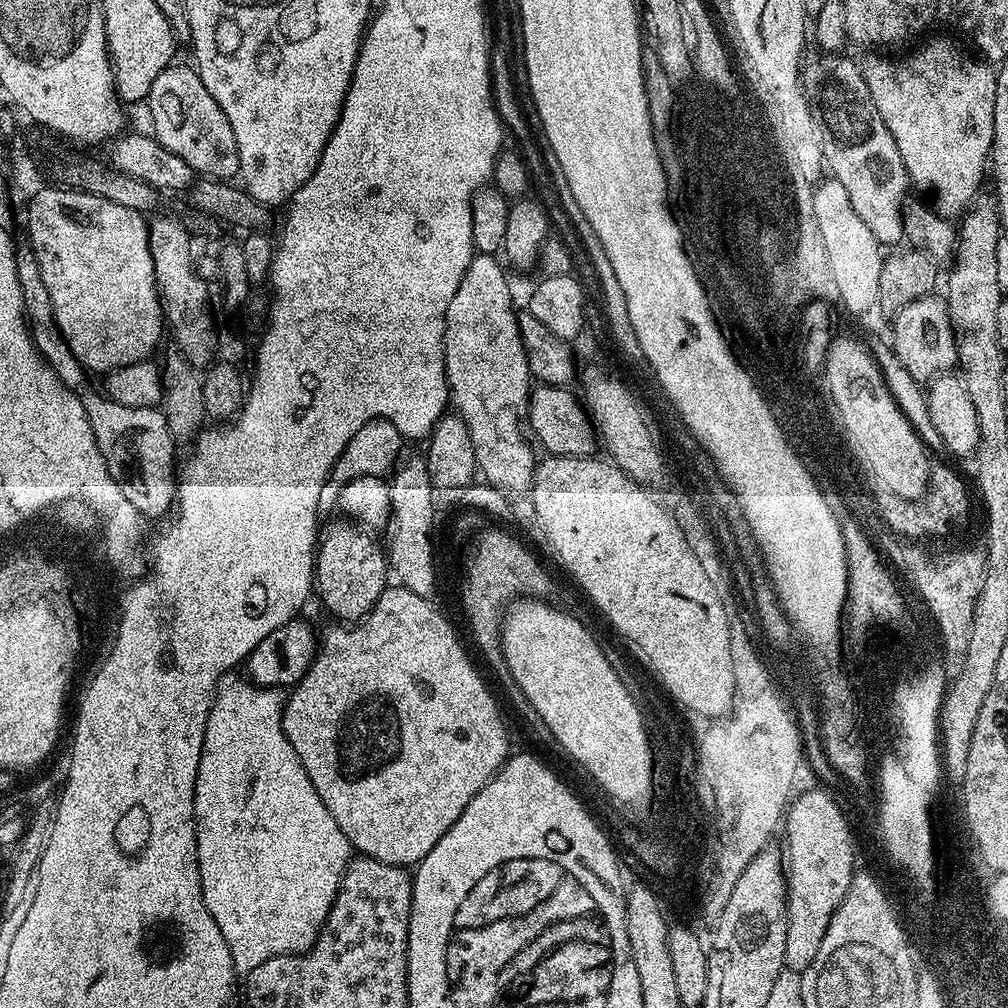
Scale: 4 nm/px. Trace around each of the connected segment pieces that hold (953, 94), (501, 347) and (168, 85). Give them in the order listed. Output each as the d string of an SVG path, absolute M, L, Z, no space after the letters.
M932 40L929 44L922 45L917 52L912 52L909 56L902 57L901 60L883 60L883 58L880 57L883 55L872 54L869 55L872 57L866 62L863 61L862 64L866 86L870 88L870 98L874 102L874 106L878 106L878 114L882 114L882 122L886 122L886 130L890 130L890 134L894 138L894 142L898 146L898 154L902 154L902 162L908 171L909 181L911 181L915 187L917 184L922 191L929 192L929 194L932 195L932 200L930 199L931 207L945 218L959 217L961 213L973 203L971 200L975 198L976 191L979 190L980 183L983 182L984 176L986 180L986 169L989 167L990 157L992 155L994 118L996 117L994 114L994 102L996 101L997 69L993 67L991 63L977 58L971 51L968 52L963 52L952 40Z
M492 254L473 255L454 298L450 298L444 319L444 374L448 381L451 403L454 408L456 404L455 411L470 430L470 442L474 442L479 475L485 476L483 479L493 489L501 488L504 492L524 494L531 489L532 476L538 463L537 457L532 457L533 445L522 427L522 413L527 409L534 381L528 371L528 359L522 346L518 312L512 309L512 296L508 293L504 272L496 259Z
M176 62L162 70L162 74L154 78L154 86L150 86L146 107L152 115L154 138L166 150L178 154L178 158L190 165L193 172L225 182L239 173L238 146L234 142L230 118L222 114L222 106L218 106L210 90L202 86L202 78L195 67L187 68Z

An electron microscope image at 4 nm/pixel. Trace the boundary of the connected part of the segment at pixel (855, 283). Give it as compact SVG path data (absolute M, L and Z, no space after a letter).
M824 178L815 185L813 202L817 224L825 239L825 258L827 275L833 280L842 294L840 304L848 312L868 312L877 307L878 274L882 274L885 253L870 234L870 226L858 218L858 213L850 202L850 194L846 194L846 186L835 178Z

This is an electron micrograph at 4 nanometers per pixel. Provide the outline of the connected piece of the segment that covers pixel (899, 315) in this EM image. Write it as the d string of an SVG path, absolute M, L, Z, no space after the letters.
M929 294L910 302L897 312L892 324L890 343L906 370L919 382L931 382L941 374L948 374L957 367L956 335L952 332L952 323L947 303L936 294Z

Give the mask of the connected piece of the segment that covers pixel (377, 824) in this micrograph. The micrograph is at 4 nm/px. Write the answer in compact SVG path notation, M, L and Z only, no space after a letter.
M388 586L378 598L377 604L359 623L345 626L336 622L332 624L333 628L322 632L318 640L316 657L312 659L302 679L291 685L289 692L292 693L286 696L282 704L284 733L290 746L294 746L294 754L298 754L302 766L306 766L306 774L310 774L310 782L314 782L318 798L322 798L326 810L334 814L334 822L338 822L338 826L346 834L349 845L357 853L373 856L375 860L387 864L415 866L422 858L426 858L426 854L434 850L438 838L442 838L442 834L446 834L446 830L450 830L450 826L458 822L462 810L466 810L474 794L478 794L482 786L491 782L492 777L510 755L508 732L504 729L504 720L496 709L496 700L492 697L491 690L484 685L484 680L476 673L471 658L464 653L451 622L434 605L432 600L418 598L418 594L410 590Z

